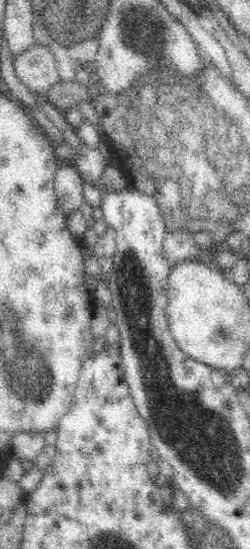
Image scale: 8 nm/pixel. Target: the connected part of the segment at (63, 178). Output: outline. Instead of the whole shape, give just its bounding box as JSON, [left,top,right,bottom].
[53,164,84,213]

